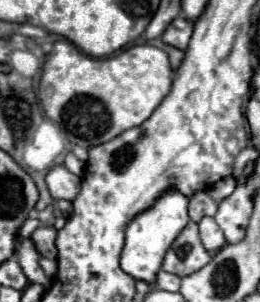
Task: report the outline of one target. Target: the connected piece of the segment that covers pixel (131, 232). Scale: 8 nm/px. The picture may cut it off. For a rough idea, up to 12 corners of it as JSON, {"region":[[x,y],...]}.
{"region":[[176,190],[126,228],[120,268],[154,284],[166,250],[188,224]]}

